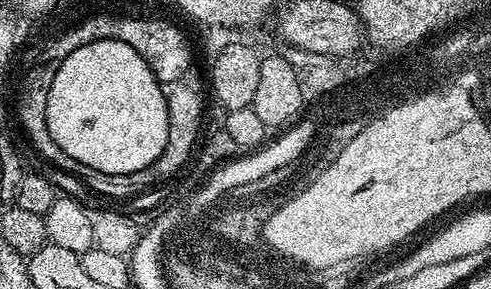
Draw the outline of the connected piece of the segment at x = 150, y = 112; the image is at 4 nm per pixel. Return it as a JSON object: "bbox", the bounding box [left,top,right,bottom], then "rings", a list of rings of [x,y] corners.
{"bbox":[47,38,168,176],"rings":[[[105,38],[76,48],[60,62],[48,92],[47,126],[52,140],[73,160],[115,176],[134,174],[137,170],[149,171],[164,152],[168,124],[164,92],[160,92],[156,76],[136,48],[128,48],[128,44],[120,40]]]}

